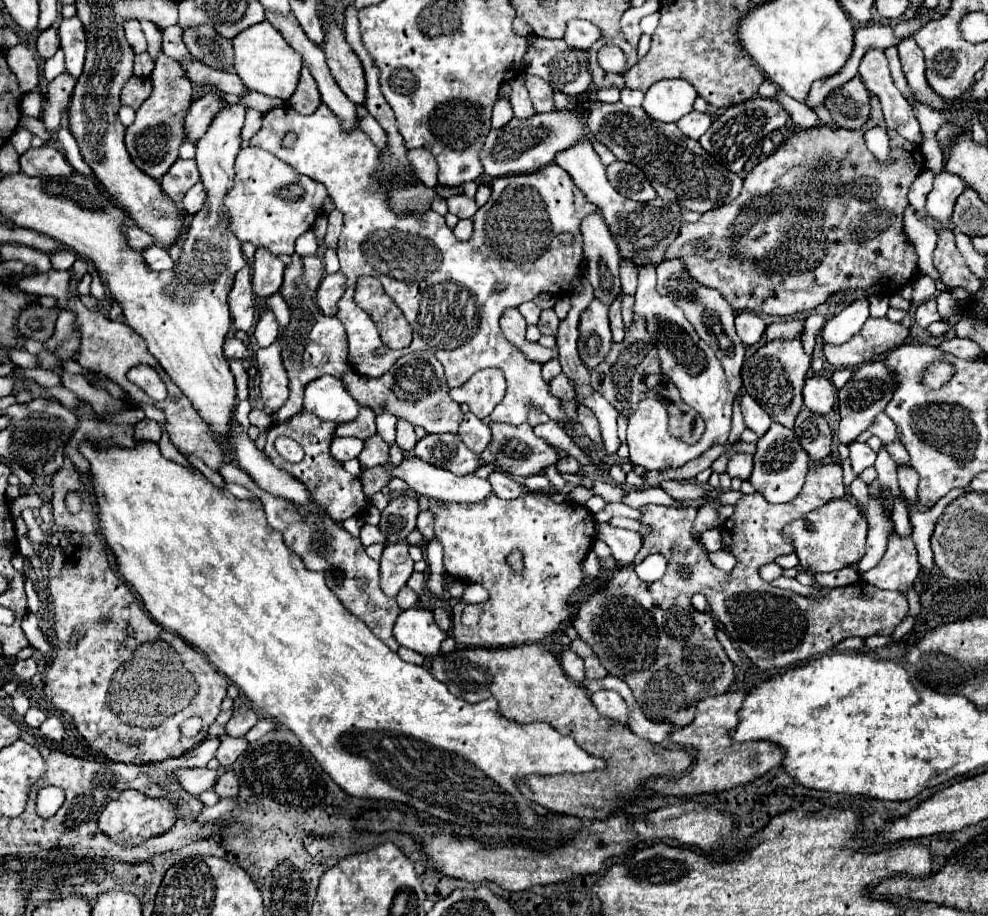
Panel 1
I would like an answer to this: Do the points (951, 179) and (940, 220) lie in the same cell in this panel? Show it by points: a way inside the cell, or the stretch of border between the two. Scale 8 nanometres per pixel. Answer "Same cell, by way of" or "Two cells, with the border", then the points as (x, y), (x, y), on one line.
Same cell, by way of (937, 198)

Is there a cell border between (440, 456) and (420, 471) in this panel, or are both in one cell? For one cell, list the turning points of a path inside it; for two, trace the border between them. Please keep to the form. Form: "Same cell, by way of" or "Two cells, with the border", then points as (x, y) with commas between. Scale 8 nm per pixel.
Two cells, with the border (414, 457), (420, 458), (433, 466), (449, 470), (450, 473), (457, 476), (475, 473)

